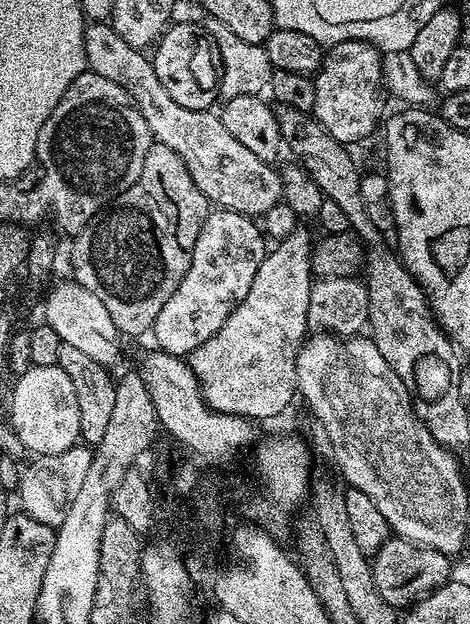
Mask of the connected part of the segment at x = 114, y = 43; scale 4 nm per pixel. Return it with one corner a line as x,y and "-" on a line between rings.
89,21
84,27
84,39
87,69
98,76
106,76
106,80
114,80
114,84
121,86
132,97
153,139
159,145
170,148
170,152
178,152
182,164
186,164
186,172
190,172
190,180
198,184
202,196
206,196
213,207
249,216
263,216
282,201
281,171
258,160
254,152
234,140
215,109
195,110
177,104
170,92
166,92
162,80
158,80
151,57
143,49
126,44
126,40
112,27
111,21

